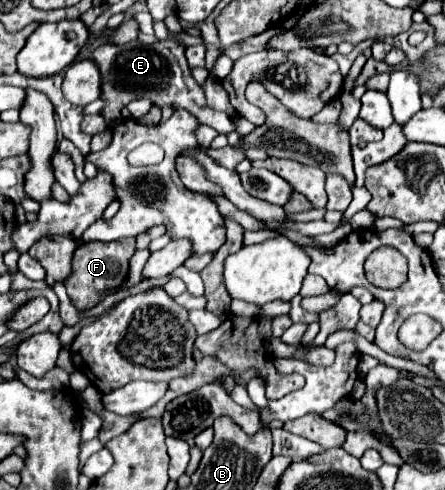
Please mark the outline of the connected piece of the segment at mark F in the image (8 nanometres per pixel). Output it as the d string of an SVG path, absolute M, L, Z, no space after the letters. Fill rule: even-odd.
M123 238L115 242L83 242L77 246L73 254L73 272L65 280L67 294L77 308L91 308L95 304L95 296L103 292L103 288L117 288L123 284L123 276L127 276L127 264L131 254L135 252L135 238Z

